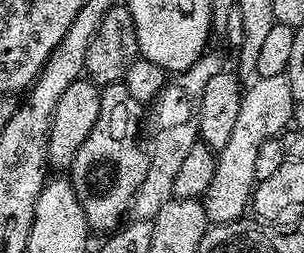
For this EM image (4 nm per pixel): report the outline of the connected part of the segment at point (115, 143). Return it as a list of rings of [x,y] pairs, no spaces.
[[[124,80],[101,89],[99,119],[95,119],[91,135],[83,139],[73,164],[67,170],[68,180],[73,182],[73,189],[81,200],[90,230],[116,230],[126,220],[133,196],[143,183],[143,175],[147,175],[149,153],[137,138],[141,133],[141,111],[143,105],[132,98]]]

